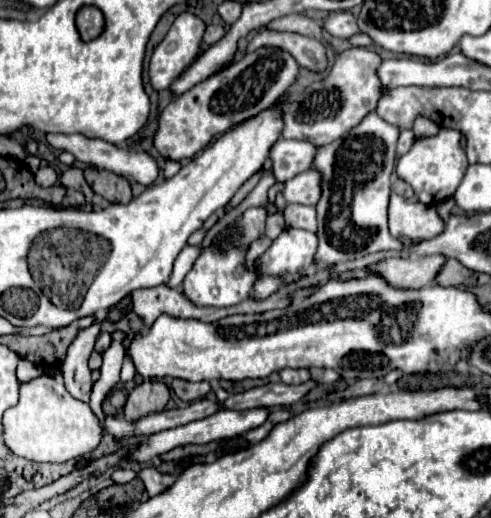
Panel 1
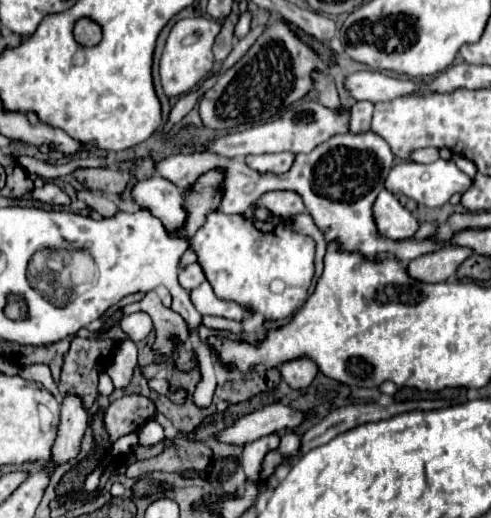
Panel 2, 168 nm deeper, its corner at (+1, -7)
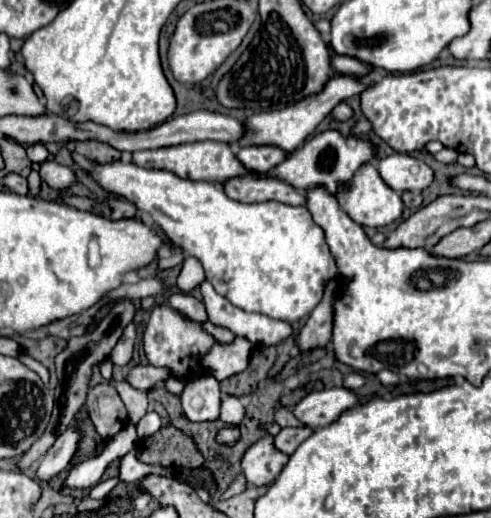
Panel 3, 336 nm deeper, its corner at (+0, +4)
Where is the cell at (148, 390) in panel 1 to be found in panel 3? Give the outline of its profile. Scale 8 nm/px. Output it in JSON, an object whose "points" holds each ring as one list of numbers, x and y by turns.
{"points":[[98,384,98,386,94,386,94,388,90,388,90,392,88,392,88,396,92,396,92,402,90,402,90,418,92,418,92,422,94,422,94,426,96,426,96,432,102,436,102,438,112,438,116,432,120,432,122,430,122,400,120,400,120,396,118,396,118,392,116,392,116,388,112,386,112,384]]}

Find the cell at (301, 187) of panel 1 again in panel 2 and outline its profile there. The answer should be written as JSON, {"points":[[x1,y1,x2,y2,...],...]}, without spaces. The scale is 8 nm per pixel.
{"points":[[269,191,269,193,261,195,251,207,253,209,263,207,271,215,277,215,281,219,289,219,289,217,295,217,295,215,305,211,301,197,293,191]]}

